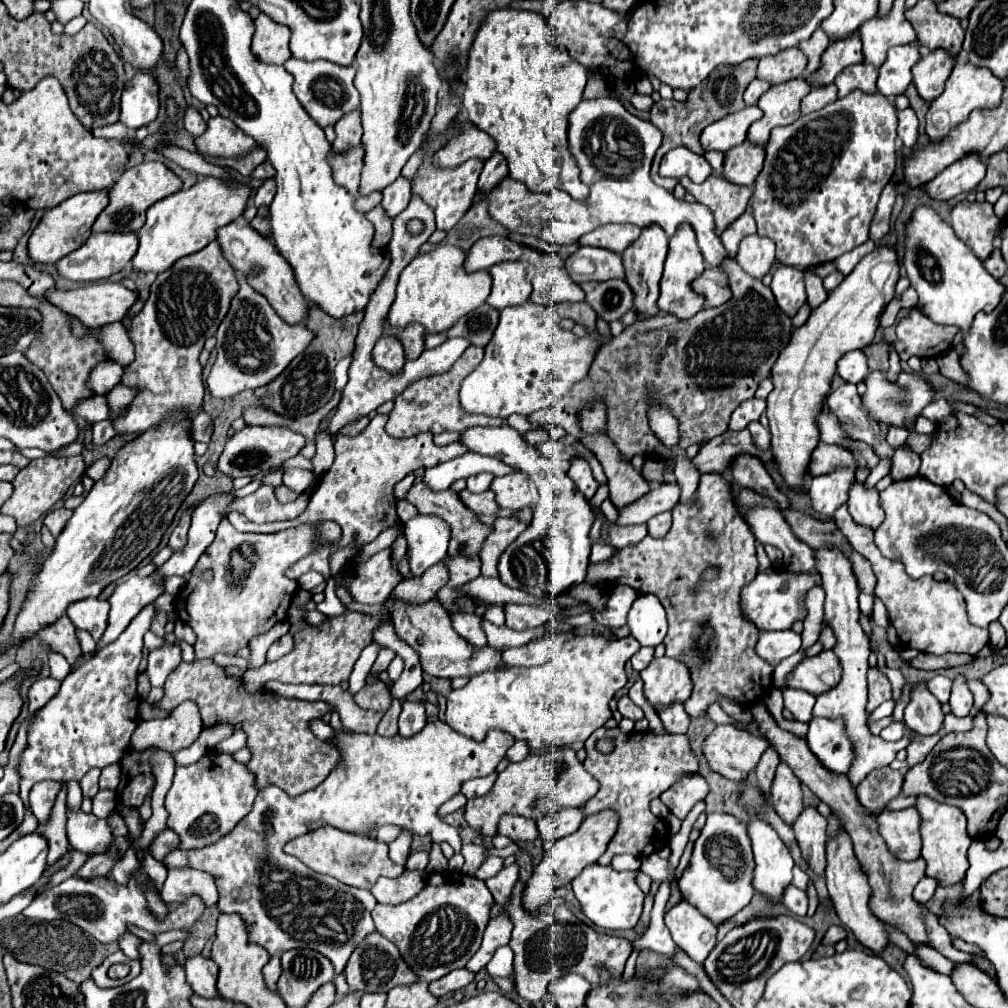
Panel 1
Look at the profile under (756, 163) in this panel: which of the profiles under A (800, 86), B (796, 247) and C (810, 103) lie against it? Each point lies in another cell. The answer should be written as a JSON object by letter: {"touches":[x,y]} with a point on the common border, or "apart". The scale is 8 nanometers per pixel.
{"A":{"touches":[755,144]},"B":{"touches":[762,166]},"C":"apart"}

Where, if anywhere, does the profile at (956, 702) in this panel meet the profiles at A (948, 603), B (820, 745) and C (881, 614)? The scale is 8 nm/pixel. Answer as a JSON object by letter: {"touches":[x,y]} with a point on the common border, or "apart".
{"A":"apart","B":"apart","C":"apart"}

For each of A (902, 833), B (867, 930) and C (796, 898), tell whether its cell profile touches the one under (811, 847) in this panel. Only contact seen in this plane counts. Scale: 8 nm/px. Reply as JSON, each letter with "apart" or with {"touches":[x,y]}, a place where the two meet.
{"A":"apart","B":{"touches":[826,856]},"C":"apart"}

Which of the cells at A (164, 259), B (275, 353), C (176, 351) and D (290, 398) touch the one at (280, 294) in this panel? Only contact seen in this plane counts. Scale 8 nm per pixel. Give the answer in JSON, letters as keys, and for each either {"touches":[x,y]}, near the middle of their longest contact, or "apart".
{"A":{"touches":[222,227]},"B":{"touches":[271,305]},"C":{"touches":[226,259]},"D":{"touches":[307,314]}}

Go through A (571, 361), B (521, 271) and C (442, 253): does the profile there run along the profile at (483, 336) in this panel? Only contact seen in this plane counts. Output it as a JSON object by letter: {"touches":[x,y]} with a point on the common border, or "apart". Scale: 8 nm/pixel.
{"A":{"touches":[494,329]},"B":{"touches":[492,306]},"C":{"touches":[465,314]}}

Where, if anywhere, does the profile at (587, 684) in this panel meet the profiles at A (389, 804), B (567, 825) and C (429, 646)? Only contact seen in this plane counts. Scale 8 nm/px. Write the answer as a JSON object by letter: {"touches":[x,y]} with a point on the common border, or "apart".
{"A":{"touches":[484,735]},"B":"apart","C":{"touches":[485,670]}}

